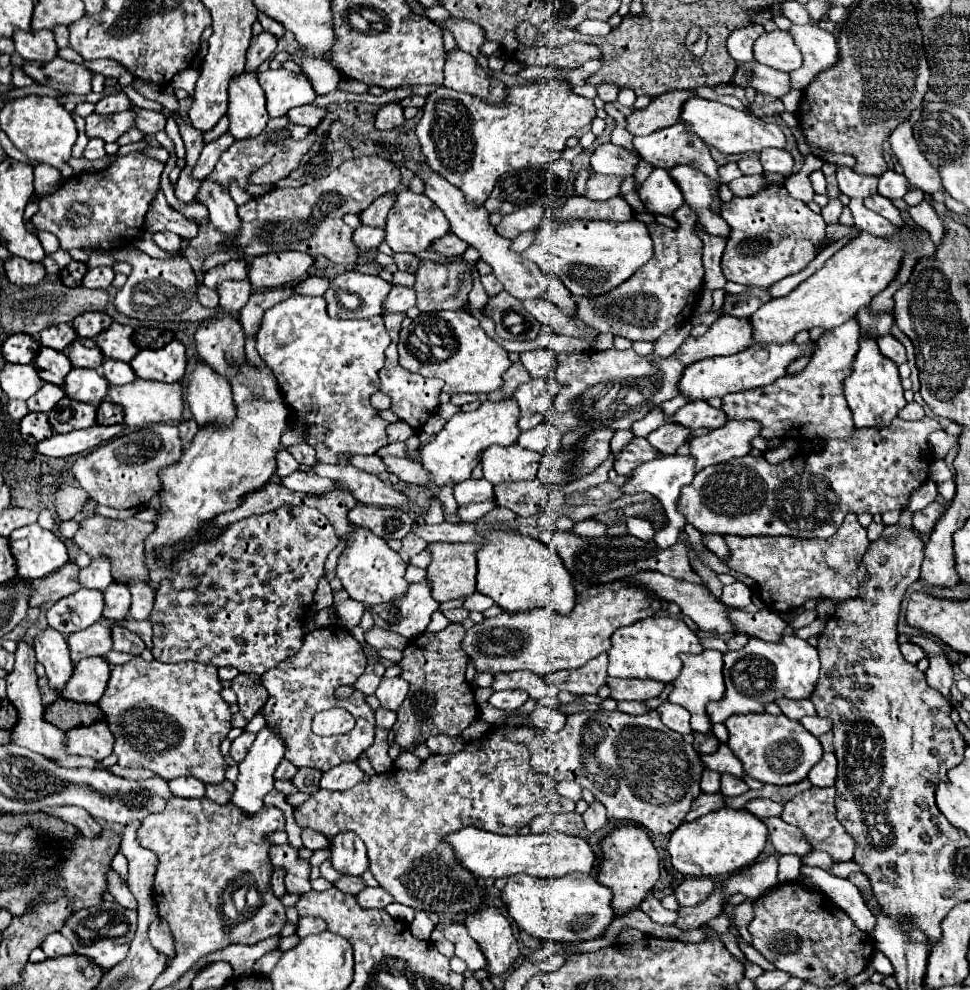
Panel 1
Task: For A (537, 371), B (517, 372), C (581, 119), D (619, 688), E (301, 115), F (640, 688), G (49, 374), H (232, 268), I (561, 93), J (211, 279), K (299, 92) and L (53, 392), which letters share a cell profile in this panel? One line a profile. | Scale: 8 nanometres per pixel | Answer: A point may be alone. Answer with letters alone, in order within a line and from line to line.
A
B
C I
D F
E
G
H J
K
L

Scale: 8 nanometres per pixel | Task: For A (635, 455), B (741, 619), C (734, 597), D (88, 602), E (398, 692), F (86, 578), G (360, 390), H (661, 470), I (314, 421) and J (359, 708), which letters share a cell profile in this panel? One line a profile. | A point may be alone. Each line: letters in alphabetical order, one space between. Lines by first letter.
A
B
C
D
E
F
G I
H
J

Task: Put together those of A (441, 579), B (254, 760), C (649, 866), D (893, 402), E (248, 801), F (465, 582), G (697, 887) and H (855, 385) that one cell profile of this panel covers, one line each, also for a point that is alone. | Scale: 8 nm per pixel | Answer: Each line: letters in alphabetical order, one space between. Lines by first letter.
A F
B E
C
D H
G

